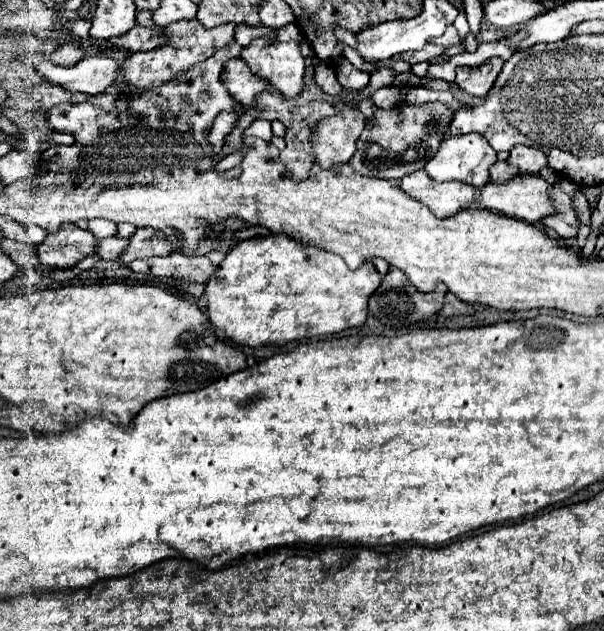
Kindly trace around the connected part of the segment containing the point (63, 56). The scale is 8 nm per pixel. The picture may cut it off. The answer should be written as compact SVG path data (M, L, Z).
M64 44L60 50L56 50L52 56L46 56L50 62L54 64L62 64L62 66L72 66L78 60L82 60L82 50L76 44Z

